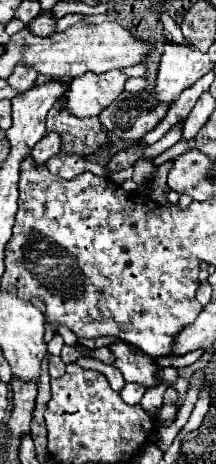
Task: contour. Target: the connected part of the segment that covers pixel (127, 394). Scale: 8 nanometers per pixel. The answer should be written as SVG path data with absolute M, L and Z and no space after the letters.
M129 383L125 384L124 388L120 392L120 396L124 400L124 402L126 402L128 405L133 406L140 403L140 400L142 399L145 391L146 388L144 388L144 386L142 386L141 384Z

